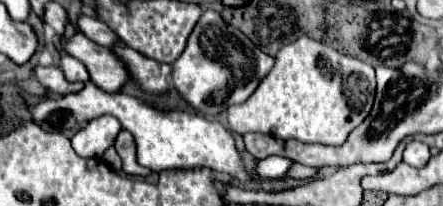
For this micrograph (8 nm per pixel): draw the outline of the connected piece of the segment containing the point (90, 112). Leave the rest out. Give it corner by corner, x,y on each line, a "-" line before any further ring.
91,82
77,94
67,94
57,100
47,98
35,106
29,106
33,122
45,132
65,132
77,124
87,124
95,116
113,114
123,128
133,132
137,142
137,160
145,168
153,172
171,170
171,168
197,168
205,166
213,172
225,172
233,176
237,182
247,184
253,176
245,170
241,154
235,148
235,140
221,122
209,120
197,112
161,112
155,108
147,108
133,96
127,94
103,94
103,90
95,88

